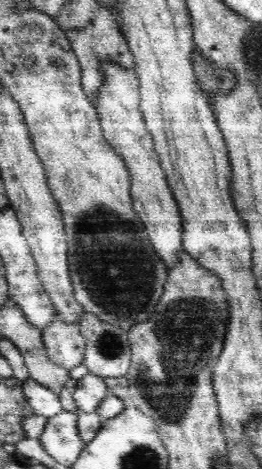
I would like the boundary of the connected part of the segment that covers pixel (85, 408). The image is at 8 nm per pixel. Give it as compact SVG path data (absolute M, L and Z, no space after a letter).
M88 373L77 381L72 399L82 413L94 413L108 395L110 395L110 389L104 378Z

